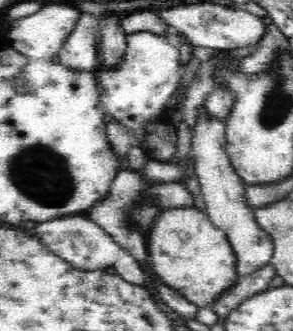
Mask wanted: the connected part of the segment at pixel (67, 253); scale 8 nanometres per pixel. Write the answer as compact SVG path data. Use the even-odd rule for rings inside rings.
M81 216L71 218L55 218L55 220L40 222L37 226L37 238L57 256L71 262L73 266L85 272L107 269L113 266L115 272L125 280L144 287L144 272L136 264L135 258L128 256L127 249L120 248L115 244L111 236L103 230L96 222Z

